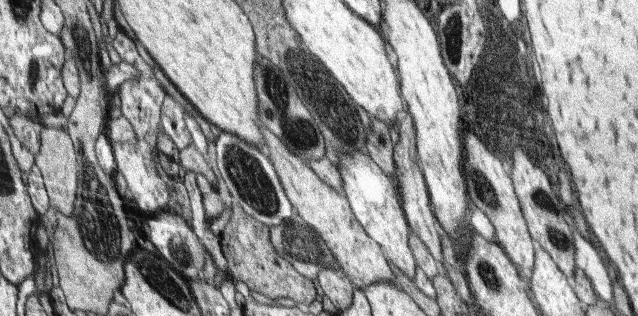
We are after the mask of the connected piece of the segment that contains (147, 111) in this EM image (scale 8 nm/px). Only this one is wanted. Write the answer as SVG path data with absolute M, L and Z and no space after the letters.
M119 30L111 40L114 51L118 53L120 59L129 65L132 65L139 74L139 77L124 81L117 90L120 97L120 111L122 117L126 117L136 133L136 142L112 142L112 149L119 172L127 183L128 191L132 195L132 202L136 209L142 212L157 213L168 210L168 201L170 201L170 187L166 179L160 175L160 171L166 171L160 163L160 150L158 150L158 137L160 137L160 115L163 98L167 95L164 88L154 75L153 69L142 59L138 53L135 42Z

